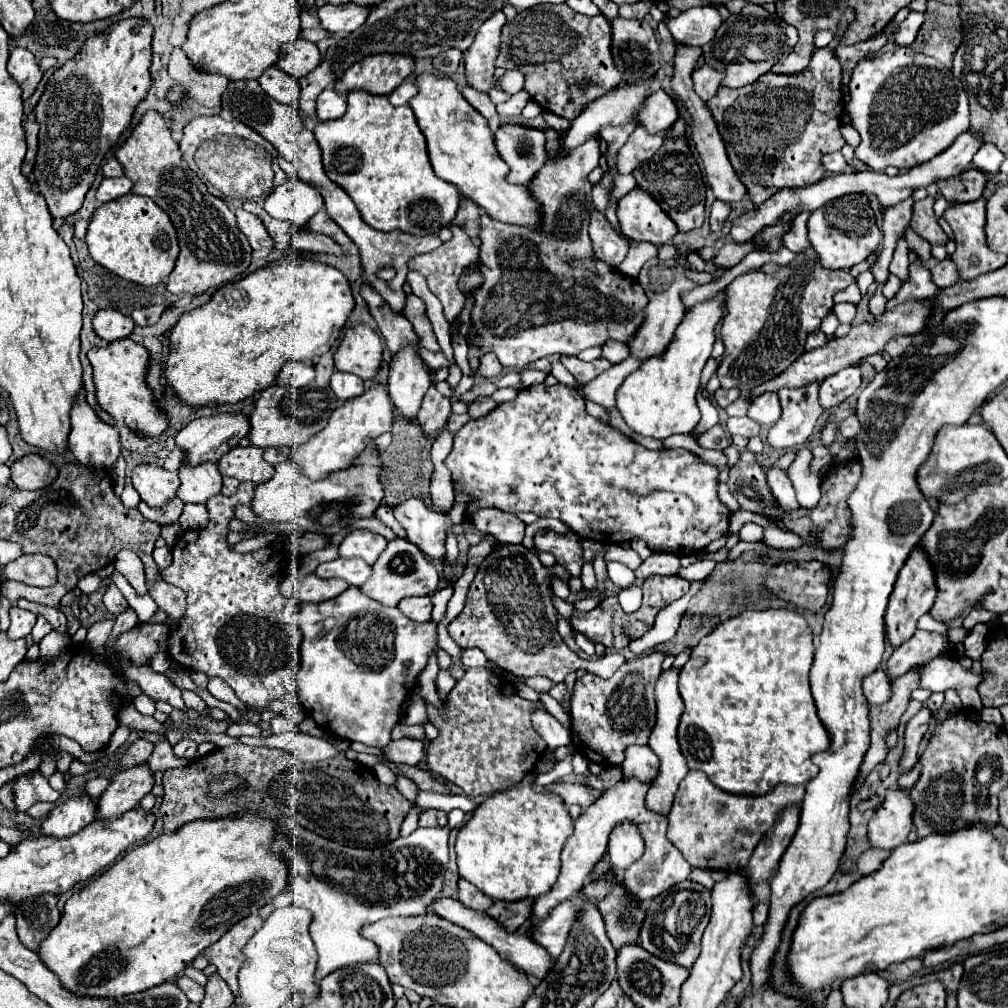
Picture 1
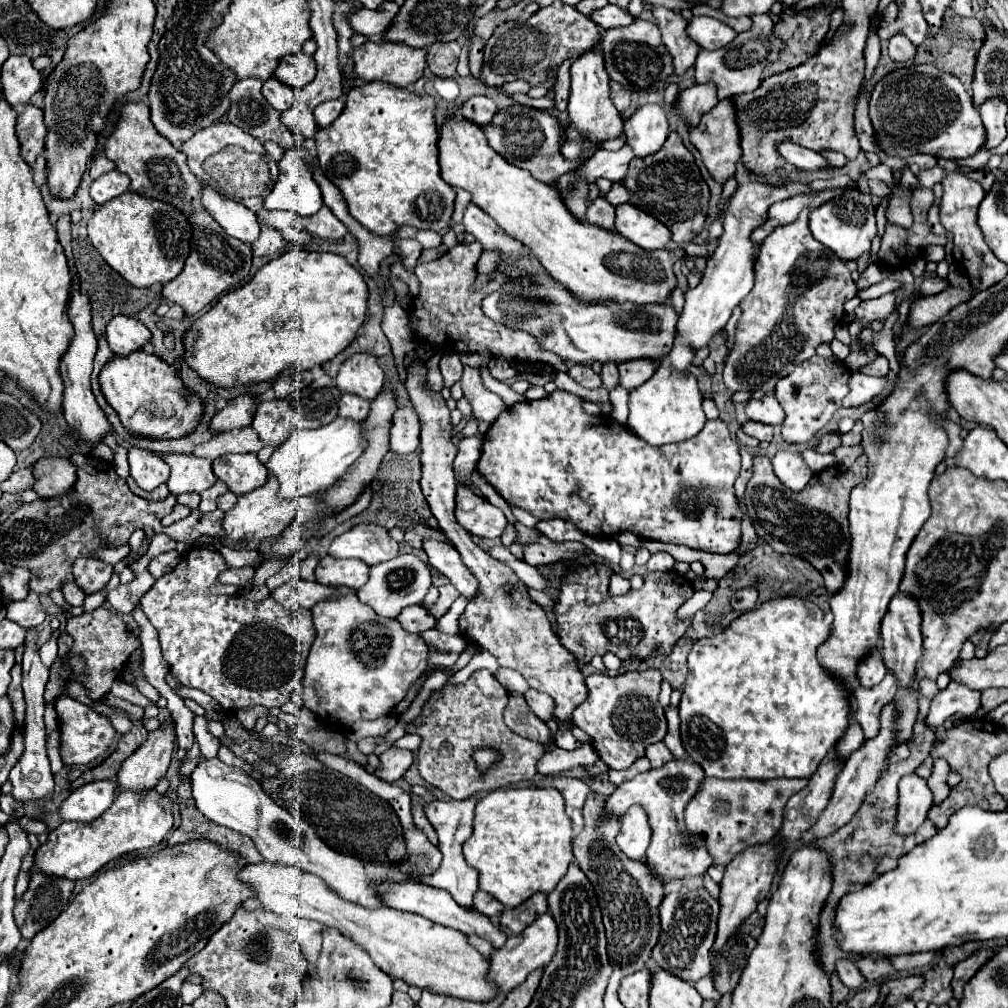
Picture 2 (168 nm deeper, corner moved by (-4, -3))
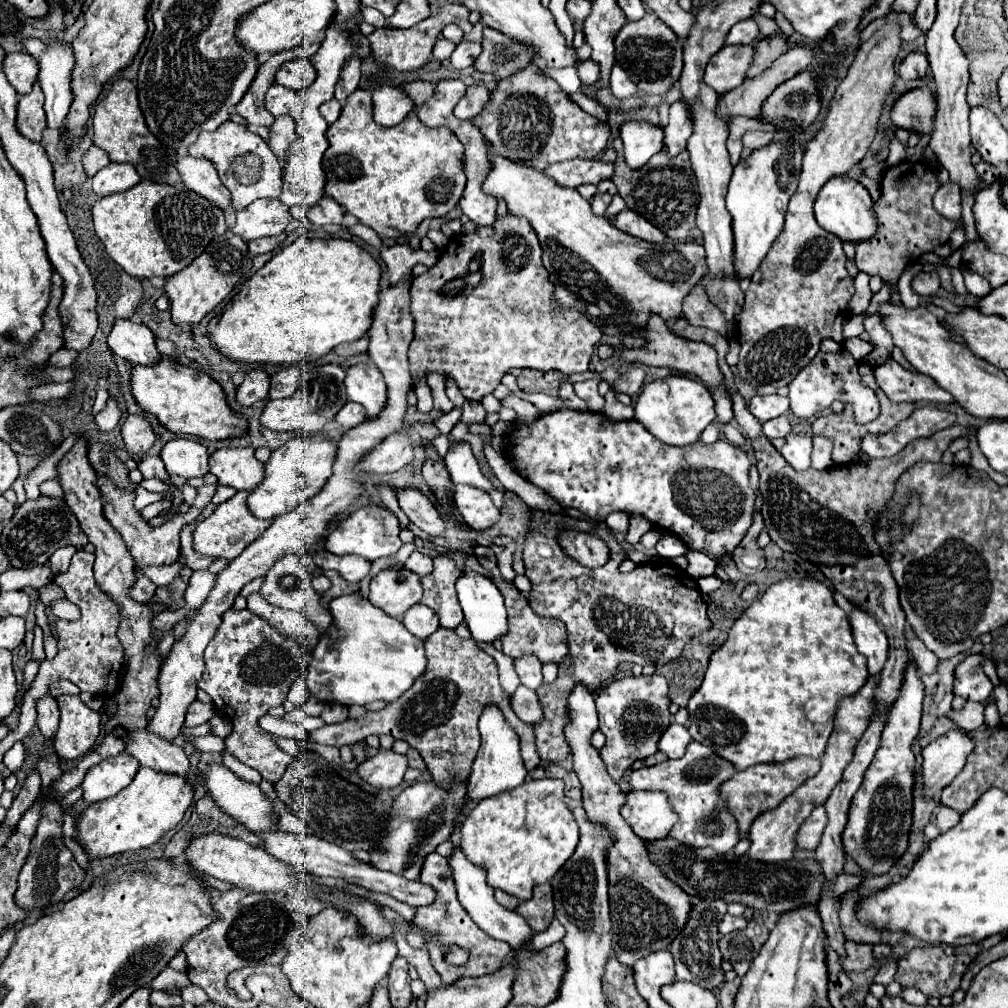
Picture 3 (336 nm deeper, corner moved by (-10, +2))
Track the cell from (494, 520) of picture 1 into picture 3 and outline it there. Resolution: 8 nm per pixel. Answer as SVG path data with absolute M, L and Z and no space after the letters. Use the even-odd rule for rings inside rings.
M456 484L454 506L462 520L472 530L488 530L500 520L500 510L494 506L490 496L478 488L468 488L466 484Z

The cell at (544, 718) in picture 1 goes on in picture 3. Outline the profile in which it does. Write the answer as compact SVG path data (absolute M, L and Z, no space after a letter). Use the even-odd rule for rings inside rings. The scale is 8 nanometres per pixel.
M522 656L516 660L516 672L520 676L520 682L532 690L536 690L542 684L542 664L532 656Z

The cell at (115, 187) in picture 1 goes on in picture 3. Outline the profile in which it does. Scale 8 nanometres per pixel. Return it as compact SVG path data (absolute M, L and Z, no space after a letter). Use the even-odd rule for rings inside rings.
M110 162L106 168L96 172L96 176L92 178L92 188L102 198L102 196L116 194L116 192L126 192L138 182L140 182L140 176L132 164Z

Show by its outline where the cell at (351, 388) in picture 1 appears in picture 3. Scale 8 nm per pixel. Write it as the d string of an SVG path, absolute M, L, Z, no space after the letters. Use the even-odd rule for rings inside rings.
M346 402L346 404L344 404L344 408L336 414L336 418L334 418L334 420L336 420L344 430L354 428L354 426L358 426L360 422L364 422L364 420L366 420L364 406L354 404L354 402Z

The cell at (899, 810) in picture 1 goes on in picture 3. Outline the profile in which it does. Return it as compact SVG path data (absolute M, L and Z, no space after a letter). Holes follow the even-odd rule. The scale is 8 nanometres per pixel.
M952 730L922 750L924 764L920 776L922 796L926 800L932 800L936 790L946 788L962 772L966 756L972 752L972 748L974 744L966 734Z

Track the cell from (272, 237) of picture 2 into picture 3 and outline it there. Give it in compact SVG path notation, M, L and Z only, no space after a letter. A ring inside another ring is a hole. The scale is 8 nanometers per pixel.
M280 234L280 236L272 236L272 238L258 238L258 240L248 242L248 248L250 248L250 252L252 252L252 254L266 254L266 252L274 252L274 250L280 246L280 242L282 242L284 238L286 238L284 234Z

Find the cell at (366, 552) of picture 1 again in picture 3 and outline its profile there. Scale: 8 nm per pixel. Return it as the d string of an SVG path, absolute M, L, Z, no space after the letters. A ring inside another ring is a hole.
M366 506L366 508L360 508L354 514L350 514L344 522L340 522L340 526L326 536L324 546L332 554L340 554L340 556L342 554L358 554L372 562L376 558L390 556L400 550L402 542L400 542L398 534L400 534L398 518L390 510L378 508L378 506Z

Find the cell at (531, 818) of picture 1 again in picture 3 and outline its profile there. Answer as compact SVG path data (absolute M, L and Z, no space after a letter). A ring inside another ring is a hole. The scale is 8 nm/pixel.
M530 780L500 796L480 800L460 828L460 848L488 872L488 884L518 900L528 900L536 884L550 882L574 854L578 824L564 802L562 780Z

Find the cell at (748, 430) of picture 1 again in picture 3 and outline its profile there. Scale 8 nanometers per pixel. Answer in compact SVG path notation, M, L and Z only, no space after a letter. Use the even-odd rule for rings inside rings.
M780 416L780 418L772 418L768 422L762 424L762 430L764 434L772 440L772 438L778 438L778 436L788 436L790 434L790 422L786 416Z

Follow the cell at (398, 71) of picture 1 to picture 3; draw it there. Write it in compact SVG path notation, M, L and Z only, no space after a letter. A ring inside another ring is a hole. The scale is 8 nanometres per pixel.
M444 4L440 6L432 16L428 16L426 20L422 20L420 24L406 28L406 30L396 30L396 28L378 28L368 36L370 42L370 50L374 60L386 68L386 70L398 70L398 72L410 72L410 70L418 70L422 66L428 64L430 56L432 56L432 44L436 42L438 34L442 32L442 28L446 24L456 24L466 34L472 30L472 24L469 22L468 15L470 10L464 4Z

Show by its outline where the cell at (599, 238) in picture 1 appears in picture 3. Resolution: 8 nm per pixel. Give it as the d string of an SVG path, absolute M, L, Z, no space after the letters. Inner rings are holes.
M594 194L594 198L590 200L590 204L592 204L592 212L594 214L598 214L598 216L602 216L604 212L606 212L606 208L610 206L610 202L612 202L612 196L610 194Z

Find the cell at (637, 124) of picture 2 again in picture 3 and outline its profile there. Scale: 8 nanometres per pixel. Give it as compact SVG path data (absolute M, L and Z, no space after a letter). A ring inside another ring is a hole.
M646 120L622 124L620 138L624 142L624 158L632 168L644 166L664 146L664 130Z

